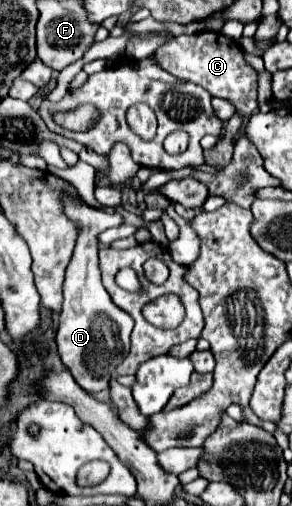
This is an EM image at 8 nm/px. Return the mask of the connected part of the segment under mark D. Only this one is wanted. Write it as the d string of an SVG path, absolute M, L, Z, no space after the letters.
M64 195L66 215L80 225L78 243L74 249L72 263L66 271L64 281L64 305L60 311L60 327L56 333L58 353L62 363L70 369L76 383L90 395L108 387L108 379L112 377L116 365L130 351L130 331L134 327L132 317L120 311L110 299L100 281L98 267L98 241L96 235L108 227L118 227L124 217L120 213L104 213L90 209L86 205L76 205L72 197Z

